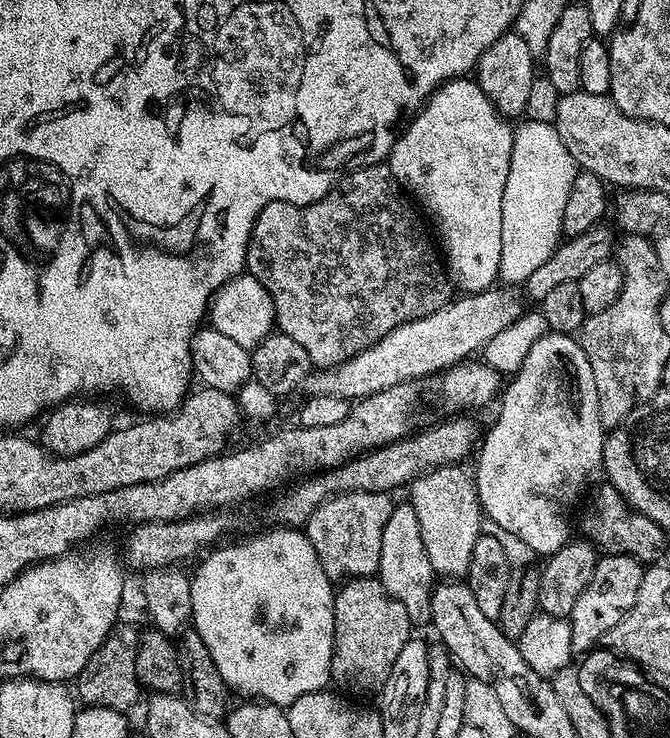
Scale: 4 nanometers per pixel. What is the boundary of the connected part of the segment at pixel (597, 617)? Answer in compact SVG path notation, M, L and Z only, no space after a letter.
M601 555L596 562L594 578L590 578L590 586L578 594L578 602L574 602L571 614L572 651L576 654L587 654L603 641L604 635L634 606L638 598L638 586L642 586L645 565L633 556Z

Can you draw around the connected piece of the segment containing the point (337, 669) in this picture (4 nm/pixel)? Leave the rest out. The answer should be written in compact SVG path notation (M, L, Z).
M358 576L341 583L334 602L332 680L341 689L336 688L352 698L375 697L386 686L386 678L390 678L402 646L413 639L412 628L414 622L406 614L406 608L389 596L379 578Z

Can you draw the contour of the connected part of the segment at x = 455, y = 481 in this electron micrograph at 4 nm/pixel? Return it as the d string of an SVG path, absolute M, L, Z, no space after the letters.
M447 464L427 472L410 485L410 502L414 506L414 514L418 514L422 546L426 546L426 558L430 558L433 573L440 578L467 577L470 554L474 554L474 542L478 542L482 534L482 509L476 493L476 481L462 469L463 467Z

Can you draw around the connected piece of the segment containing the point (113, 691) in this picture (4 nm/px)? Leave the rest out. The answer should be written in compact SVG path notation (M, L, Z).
M117 623L102 646L91 656L76 679L77 697L87 707L116 709L129 713L138 702L142 685L137 678L137 650L140 645L140 630L132 624Z

